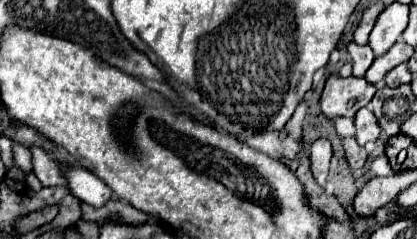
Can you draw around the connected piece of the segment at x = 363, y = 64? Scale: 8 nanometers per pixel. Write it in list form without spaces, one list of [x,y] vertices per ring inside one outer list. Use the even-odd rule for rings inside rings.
[[[350,42],[348,54],[352,56],[352,62],[354,62],[354,76],[362,78],[366,74],[366,70],[372,66],[372,60],[374,60],[372,48],[370,46],[358,46],[356,42]]]

